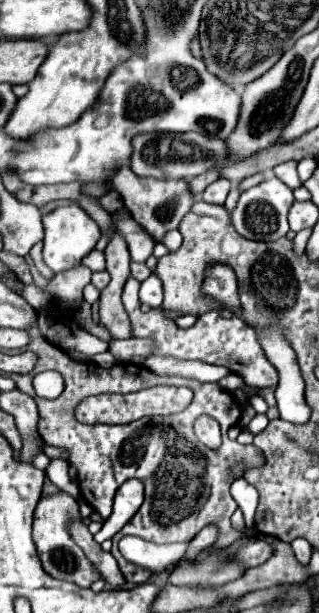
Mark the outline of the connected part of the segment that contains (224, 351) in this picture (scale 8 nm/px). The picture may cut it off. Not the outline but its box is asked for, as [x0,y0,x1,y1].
[122,278,276,382]

